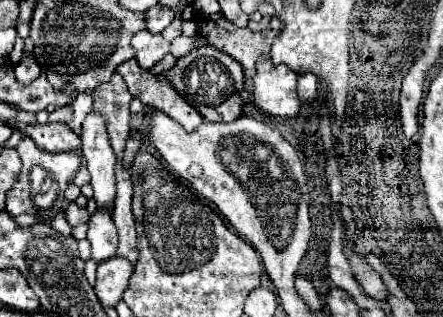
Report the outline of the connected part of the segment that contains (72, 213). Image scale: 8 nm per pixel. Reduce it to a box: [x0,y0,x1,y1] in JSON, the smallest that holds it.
[65,203,91,227]

